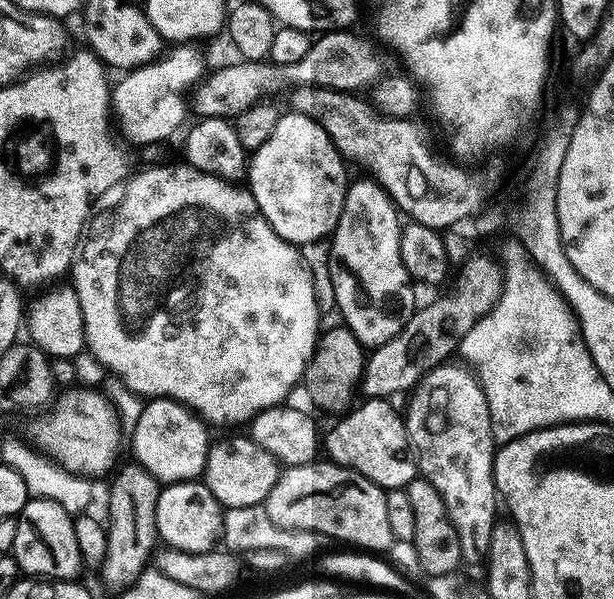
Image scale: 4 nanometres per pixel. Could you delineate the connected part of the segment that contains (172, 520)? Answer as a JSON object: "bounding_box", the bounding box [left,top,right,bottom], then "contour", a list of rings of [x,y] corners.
{"bounding_box":[156,481,224,552],"contour":[[[205,481],[171,482],[158,491],[156,528],[158,537],[169,549],[184,552],[208,552],[219,545],[222,537],[224,508],[212,496]]]}

